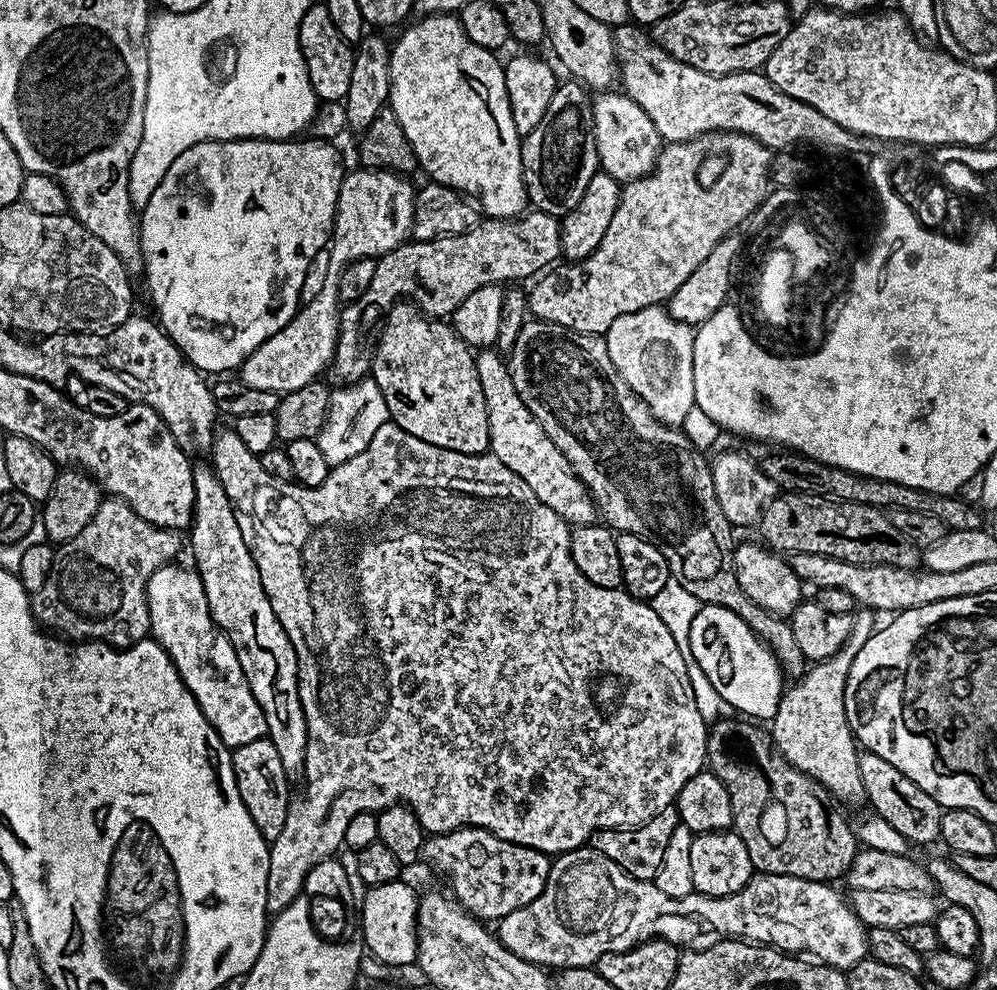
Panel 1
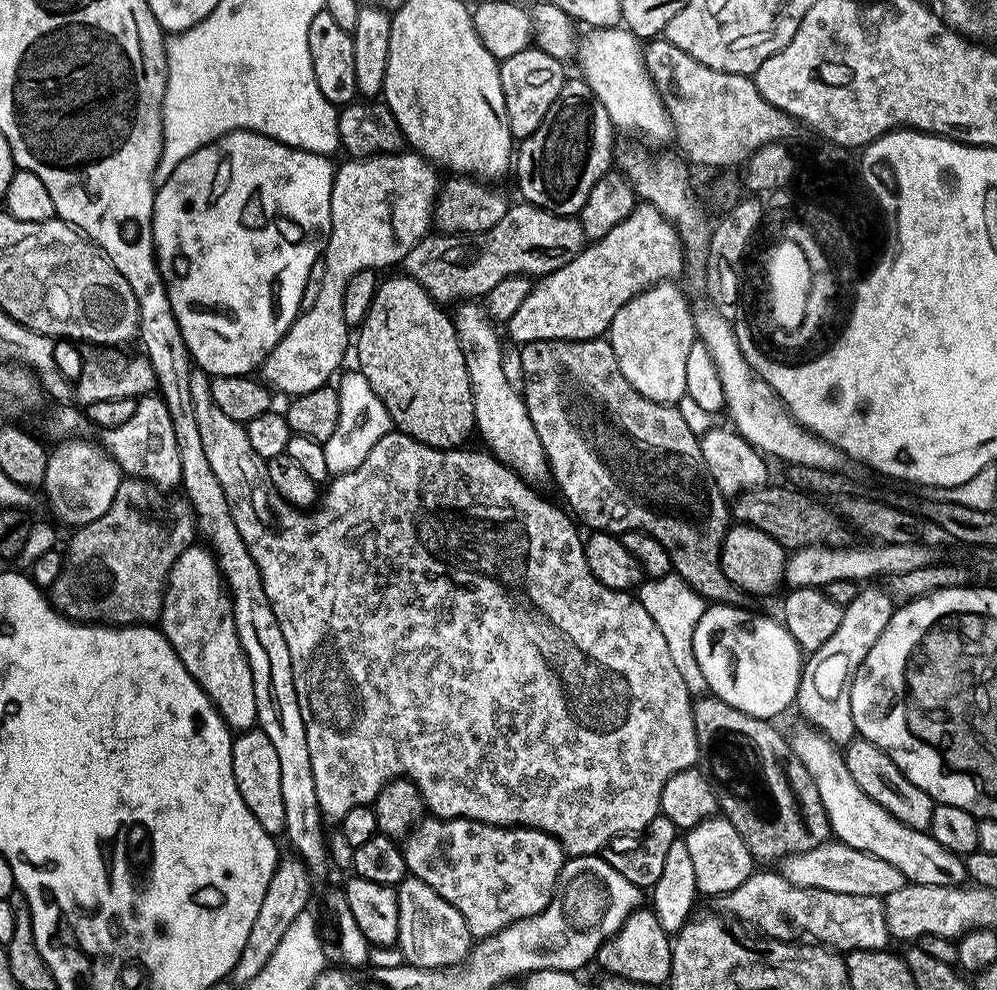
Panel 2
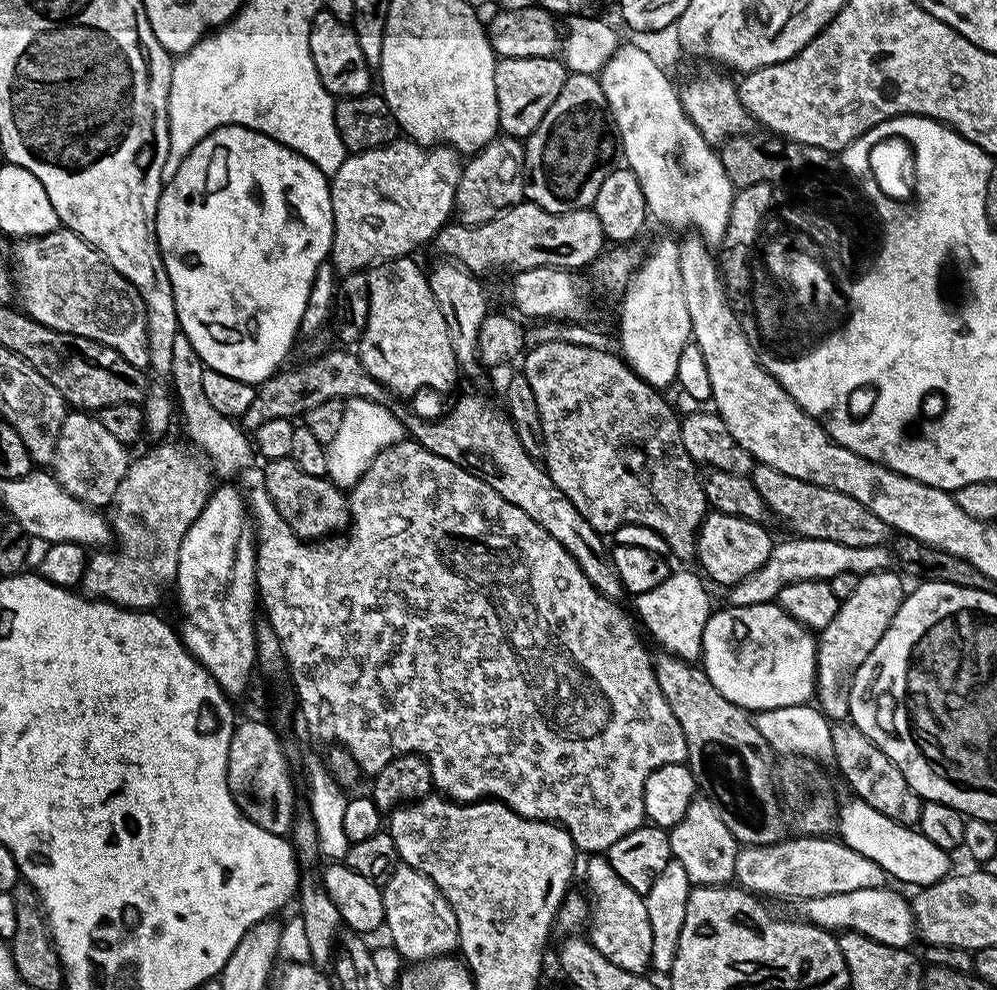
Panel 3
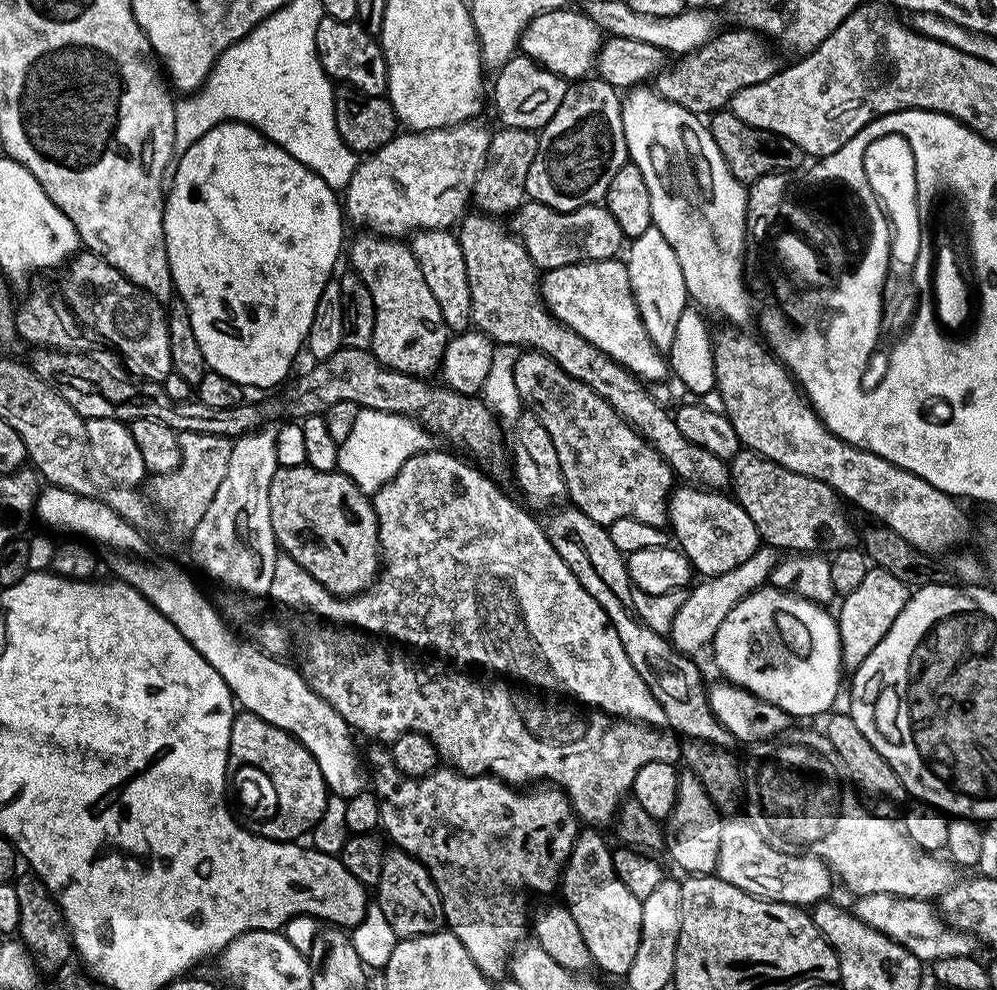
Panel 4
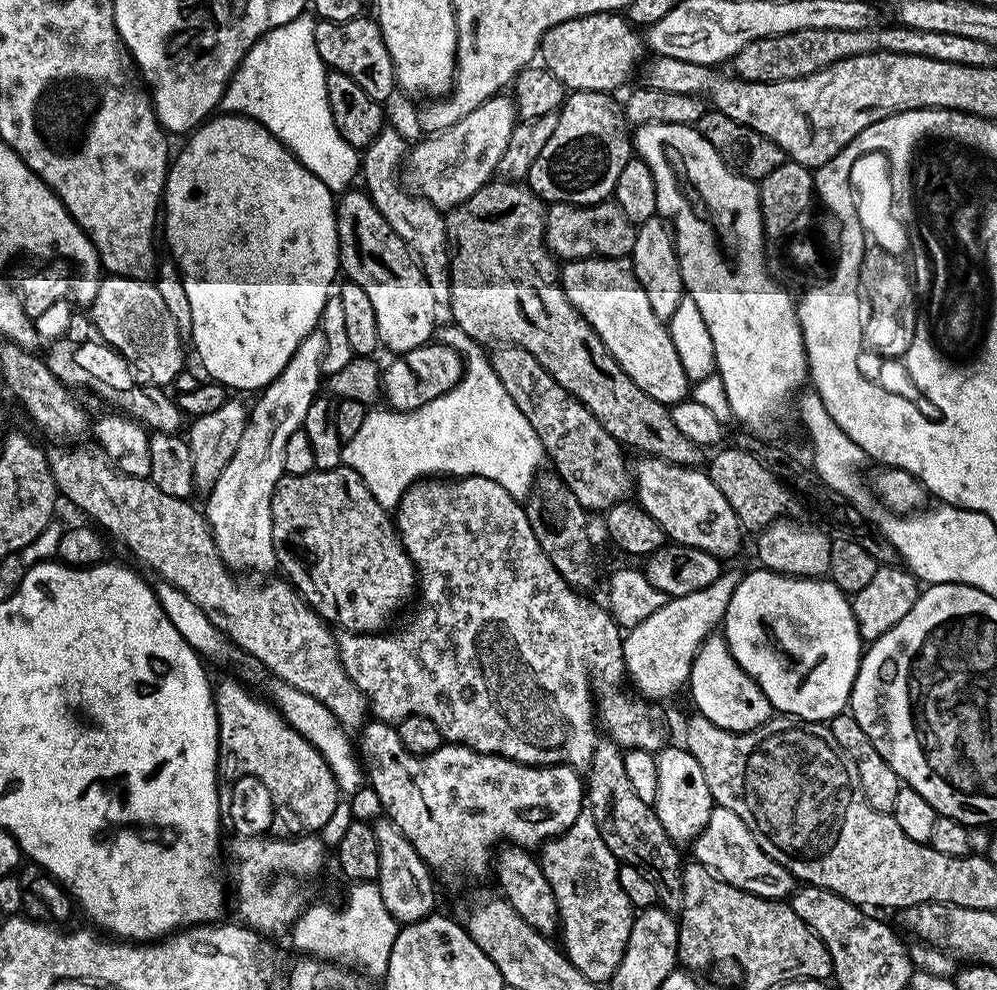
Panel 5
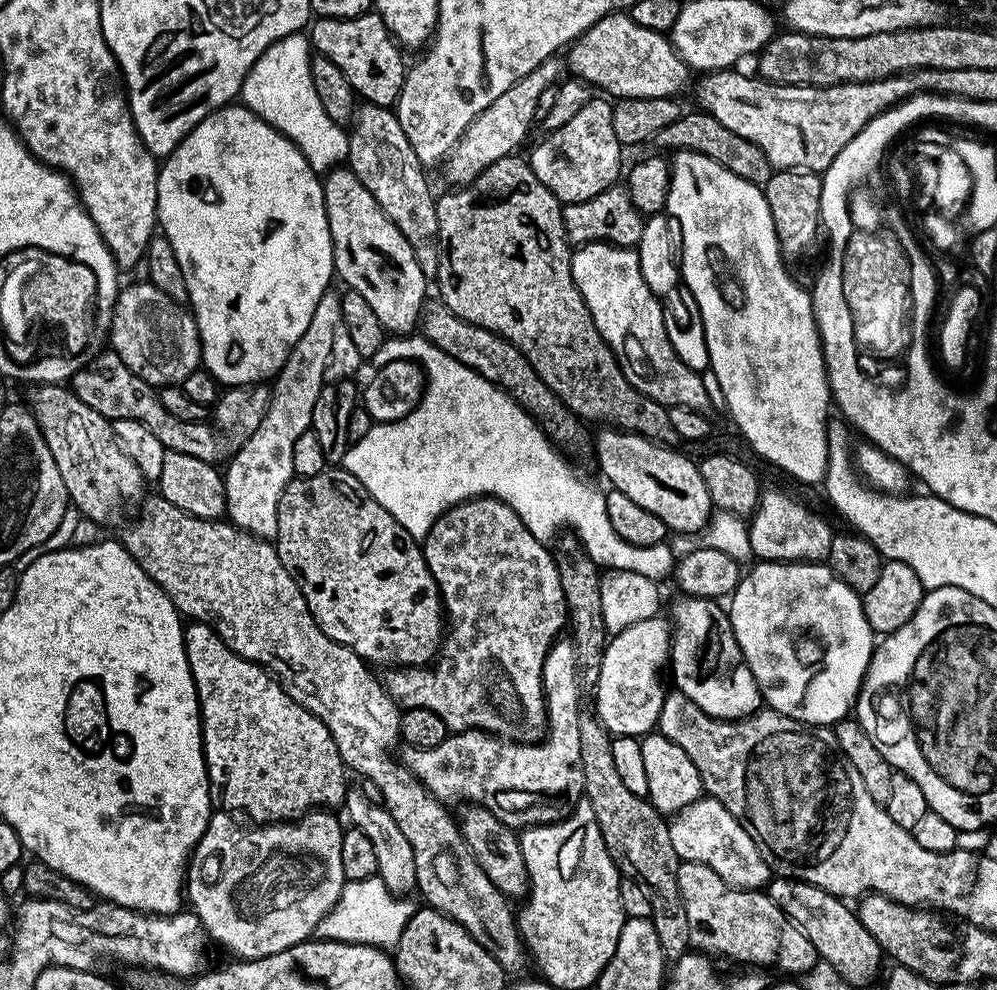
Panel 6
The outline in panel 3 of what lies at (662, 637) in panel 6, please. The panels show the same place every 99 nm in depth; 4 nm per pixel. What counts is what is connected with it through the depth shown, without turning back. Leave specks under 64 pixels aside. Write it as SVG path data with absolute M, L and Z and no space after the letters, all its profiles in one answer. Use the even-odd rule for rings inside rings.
M793 535L792 540L784 540L773 543L770 550L770 558L754 570L742 582L731 585L727 589L727 603L734 608L742 606L758 606L770 604L775 601L782 586L788 586L794 582L806 582L807 580L832 580L834 574L854 574L865 576L875 572L886 572L893 567L894 557L884 546L842 546L842 542L830 542L826 538L806 538Z

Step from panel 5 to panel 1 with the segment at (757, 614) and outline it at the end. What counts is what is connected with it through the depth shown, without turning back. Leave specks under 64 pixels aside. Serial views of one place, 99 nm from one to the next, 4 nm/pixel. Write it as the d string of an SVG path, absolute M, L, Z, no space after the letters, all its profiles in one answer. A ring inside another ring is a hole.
M713 604L701 606L698 618L694 618L694 626L690 626L690 650L692 659L698 662L702 670L707 687L712 687L730 707L737 708L740 711L737 713L760 722L771 721L772 715L778 710L778 702L786 691L786 677L776 655L756 637L750 626L746 626L746 622L742 622L742 618L738 618L738 614Z

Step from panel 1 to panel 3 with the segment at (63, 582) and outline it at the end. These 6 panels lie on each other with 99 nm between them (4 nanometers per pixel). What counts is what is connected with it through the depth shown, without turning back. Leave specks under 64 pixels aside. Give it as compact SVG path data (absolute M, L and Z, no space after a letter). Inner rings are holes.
M164 444L154 449L149 456L140 456L137 460L135 457L129 463L110 505L112 535L115 543L120 543L120 549L117 552L96 550L89 555L84 577L79 582L83 595L93 600L117 604L119 608L152 610L157 607L155 604L164 596L164 587L167 584L169 587L176 579L178 550L182 550L182 538L186 538L186 530L190 530L198 514L202 514L204 505L214 491L213 473L209 465L197 456L188 456L187 450L176 444Z

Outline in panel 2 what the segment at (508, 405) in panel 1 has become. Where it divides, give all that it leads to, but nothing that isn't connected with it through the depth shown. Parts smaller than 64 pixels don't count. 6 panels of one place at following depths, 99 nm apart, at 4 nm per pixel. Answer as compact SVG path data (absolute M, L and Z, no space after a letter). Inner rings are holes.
M475 299L457 303L451 309L450 315L454 330L458 334L458 346L462 346L462 358L466 358L466 374L470 374L478 436L492 447L492 456L506 464L522 480L540 486L540 483L544 479L547 481L550 476L548 459L542 450L538 430L534 430L534 422L530 422L522 392L510 386L502 370L504 344L496 333L497 325L488 315L487 307Z

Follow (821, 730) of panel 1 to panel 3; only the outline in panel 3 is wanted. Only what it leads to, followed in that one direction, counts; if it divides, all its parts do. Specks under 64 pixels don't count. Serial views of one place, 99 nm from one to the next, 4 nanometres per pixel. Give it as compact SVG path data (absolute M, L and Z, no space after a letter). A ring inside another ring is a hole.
M896 570L861 576L854 594L850 594L850 598L841 600L838 614L834 614L830 626L819 629L816 641L814 700L829 721L839 722L849 719L850 690L856 672L862 666L862 662L870 658L870 650L878 646L882 634L886 634L894 614L898 614L900 604L906 595L903 582L905 583L901 573Z

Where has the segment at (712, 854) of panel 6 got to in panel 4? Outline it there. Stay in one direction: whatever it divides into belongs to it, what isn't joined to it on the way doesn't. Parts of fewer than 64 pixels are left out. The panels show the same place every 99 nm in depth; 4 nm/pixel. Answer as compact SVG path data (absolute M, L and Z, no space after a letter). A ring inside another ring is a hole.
M728 818L722 823L722 846L718 846L715 875L730 886L746 890L763 900L773 900L797 906L815 906L829 899L828 891L834 885L834 873L817 856L783 852L770 846L747 819Z

